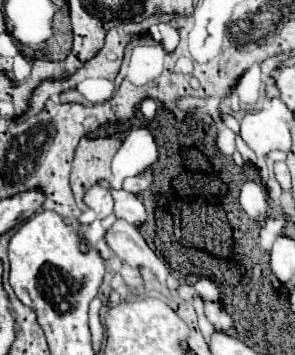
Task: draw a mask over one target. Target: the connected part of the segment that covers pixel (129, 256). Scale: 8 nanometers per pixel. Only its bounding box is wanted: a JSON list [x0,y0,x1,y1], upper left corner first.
[104,218,168,282]

